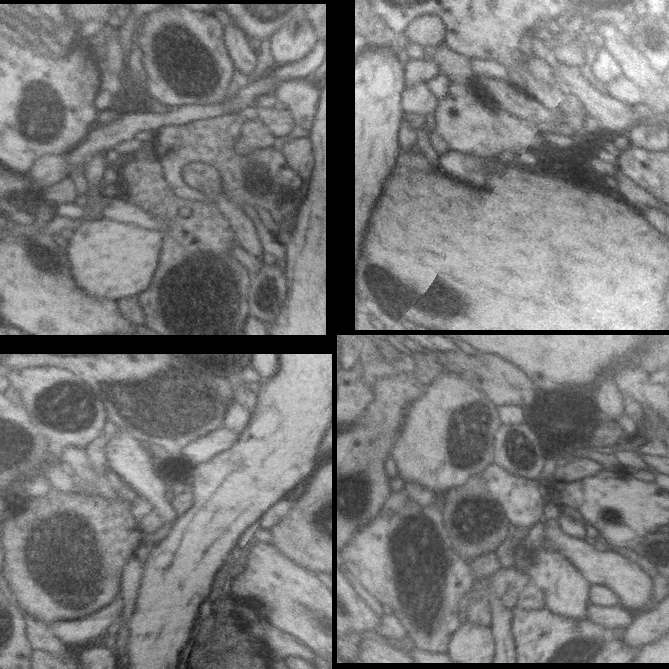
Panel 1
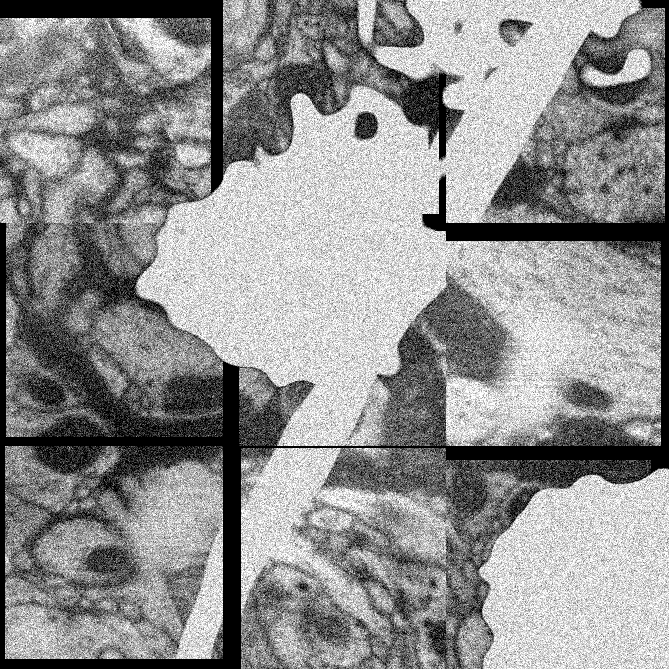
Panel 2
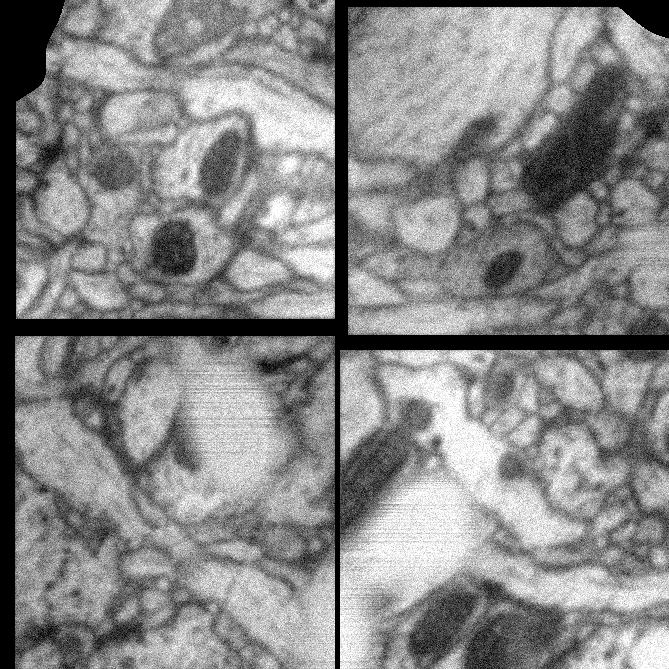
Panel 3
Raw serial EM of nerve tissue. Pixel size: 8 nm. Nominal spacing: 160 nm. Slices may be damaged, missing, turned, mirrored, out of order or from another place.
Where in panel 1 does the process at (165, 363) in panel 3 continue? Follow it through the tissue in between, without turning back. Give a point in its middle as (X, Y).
(114, 259)

